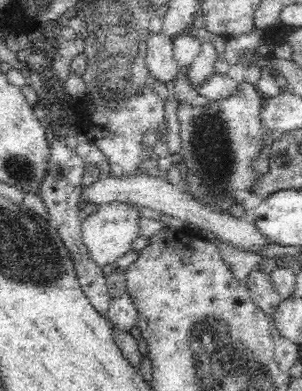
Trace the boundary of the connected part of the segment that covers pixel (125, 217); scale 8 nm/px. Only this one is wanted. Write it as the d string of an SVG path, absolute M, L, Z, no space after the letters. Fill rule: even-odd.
M121 199L100 205L98 210L81 220L82 241L84 247L88 249L88 255L94 263L102 266L114 264L120 256L132 250L133 242L140 237L140 226L138 226L141 217L140 205L122 202Z

